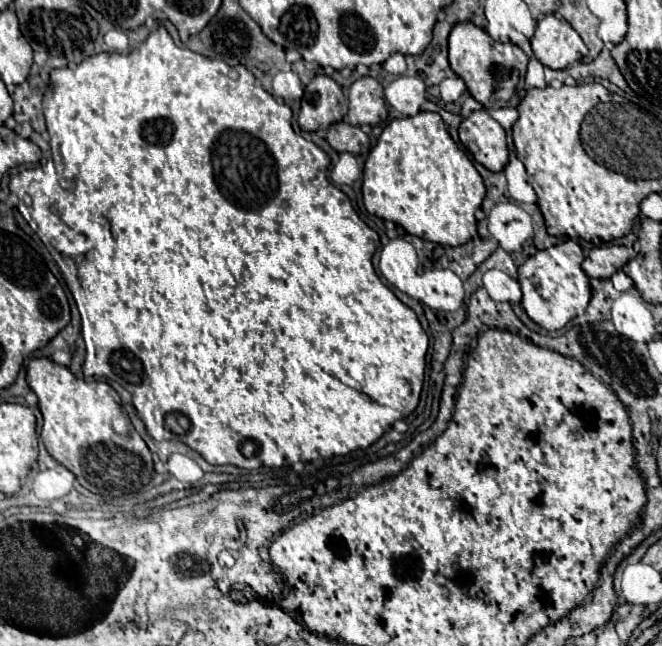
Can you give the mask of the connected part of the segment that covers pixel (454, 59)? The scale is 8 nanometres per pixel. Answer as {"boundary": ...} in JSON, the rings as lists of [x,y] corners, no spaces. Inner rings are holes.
{"boundary":[[[458,23],[450,33],[450,65],[456,75],[466,81],[468,91],[476,101],[480,101],[486,109],[504,107],[510,103],[510,97],[517,89],[525,89],[526,63],[528,55],[512,45],[512,43],[498,43],[494,41],[484,29],[472,23]],[[502,97],[508,97],[506,101]]]}

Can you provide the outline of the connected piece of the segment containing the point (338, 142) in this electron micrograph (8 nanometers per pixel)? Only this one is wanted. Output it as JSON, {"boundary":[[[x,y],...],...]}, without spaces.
{"boundary":[[[332,123],[326,131],[326,141],[336,151],[348,151],[352,155],[364,155],[370,151],[368,135],[350,123]]]}

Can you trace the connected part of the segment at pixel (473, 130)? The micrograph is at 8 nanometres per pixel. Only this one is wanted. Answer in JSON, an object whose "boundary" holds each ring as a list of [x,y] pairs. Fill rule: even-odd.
{"boundary":[[[486,109],[472,111],[458,127],[462,145],[490,171],[502,171],[508,163],[508,145],[502,125]]]}

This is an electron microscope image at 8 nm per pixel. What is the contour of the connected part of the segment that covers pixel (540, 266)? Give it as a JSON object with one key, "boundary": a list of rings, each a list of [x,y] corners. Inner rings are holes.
{"boundary":[[[562,241],[548,249],[536,251],[518,269],[518,281],[522,287],[522,307],[528,317],[546,331],[562,329],[570,319],[582,315],[590,301],[590,281],[582,271],[582,249],[576,241]]]}

